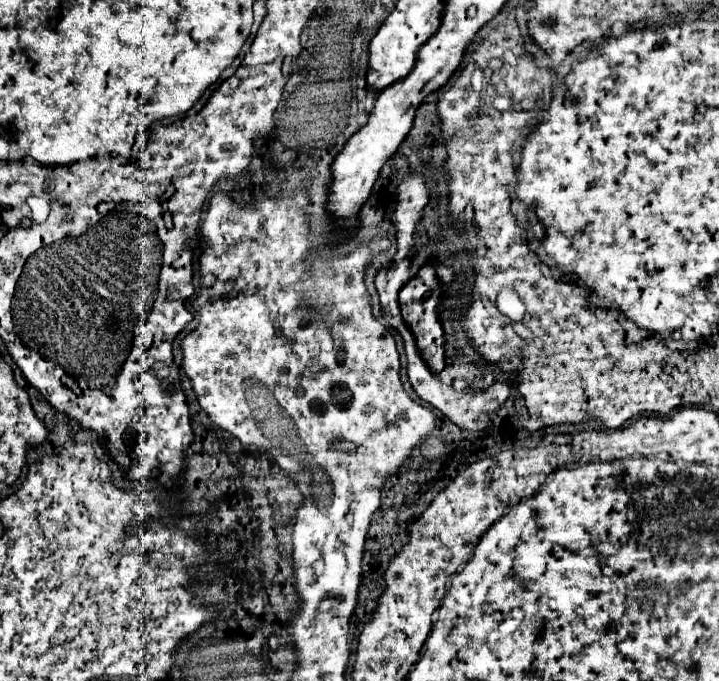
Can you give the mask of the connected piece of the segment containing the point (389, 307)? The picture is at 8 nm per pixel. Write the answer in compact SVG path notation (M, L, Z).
M409 255L395 261L391 269L387 269L385 273L379 273L375 277L375 285L377 285L383 315L385 315L387 323L393 329L397 329L405 341L411 341L413 335L411 335L409 327L403 323L401 311L399 311L399 291L403 289L403 285L409 279L411 279L411 259L409 259Z

